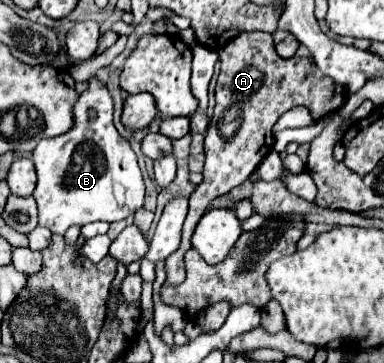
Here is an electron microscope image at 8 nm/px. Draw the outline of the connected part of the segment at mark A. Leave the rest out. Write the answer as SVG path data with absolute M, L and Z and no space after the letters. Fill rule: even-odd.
M242 33L228 41L220 51L220 75L216 85L216 107L204 137L204 179L190 195L190 209L182 227L180 247L166 259L168 279L166 285L184 281L184 253L190 249L190 239L196 223L204 215L208 203L248 179L250 173L272 151L272 127L274 123L294 107L306 107L314 121L334 113L332 99L336 83L324 75L310 55L296 55L292 59L278 57L270 33ZM222 131L232 131L232 137L224 137Z

